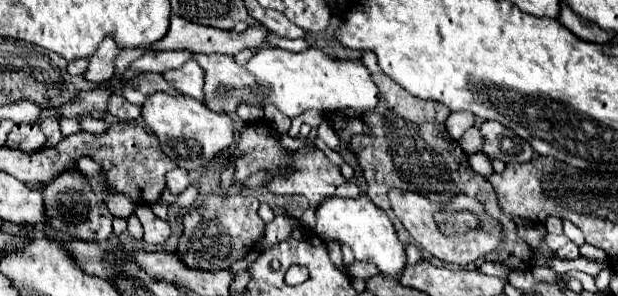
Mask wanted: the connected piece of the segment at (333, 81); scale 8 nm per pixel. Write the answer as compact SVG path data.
M261 47L245 65L239 65L233 55L225 53L213 53L205 55L199 53L195 61L201 65L205 71L205 97L203 105L211 111L217 113L235 113L241 103L251 105L251 107L265 107L265 105L275 105L281 113L287 117L297 117L307 109L317 109L317 111L339 111L345 107L355 109L359 115L367 109L373 109L377 105L377 87L371 81L369 71L363 67L361 61L335 61L331 55L319 51L319 49L307 49L301 53L285 51L279 47Z

